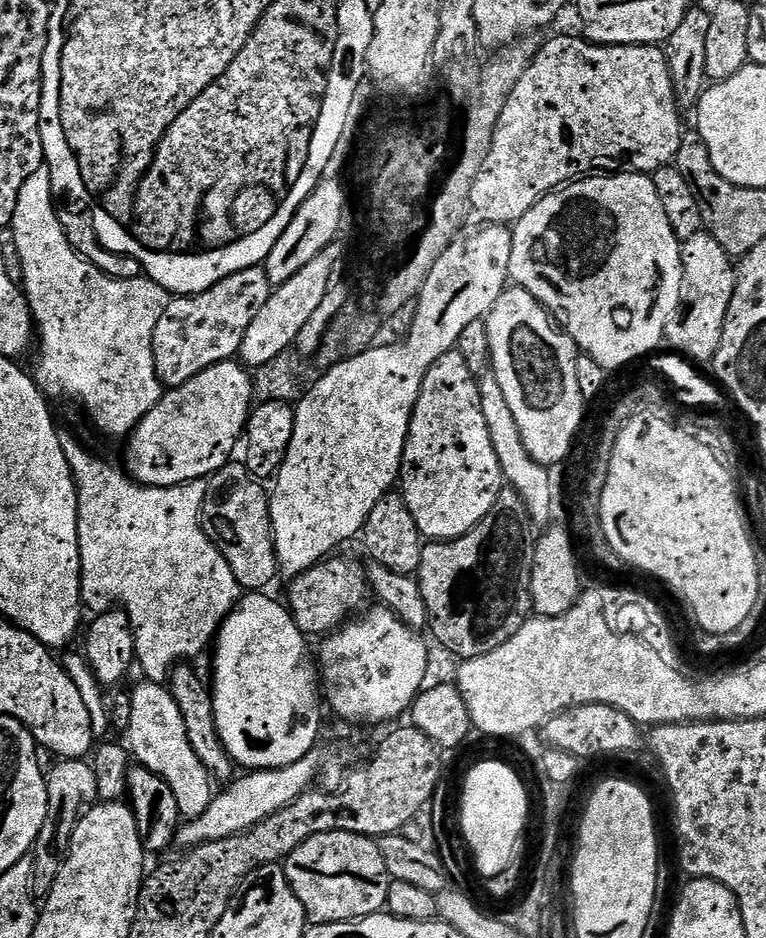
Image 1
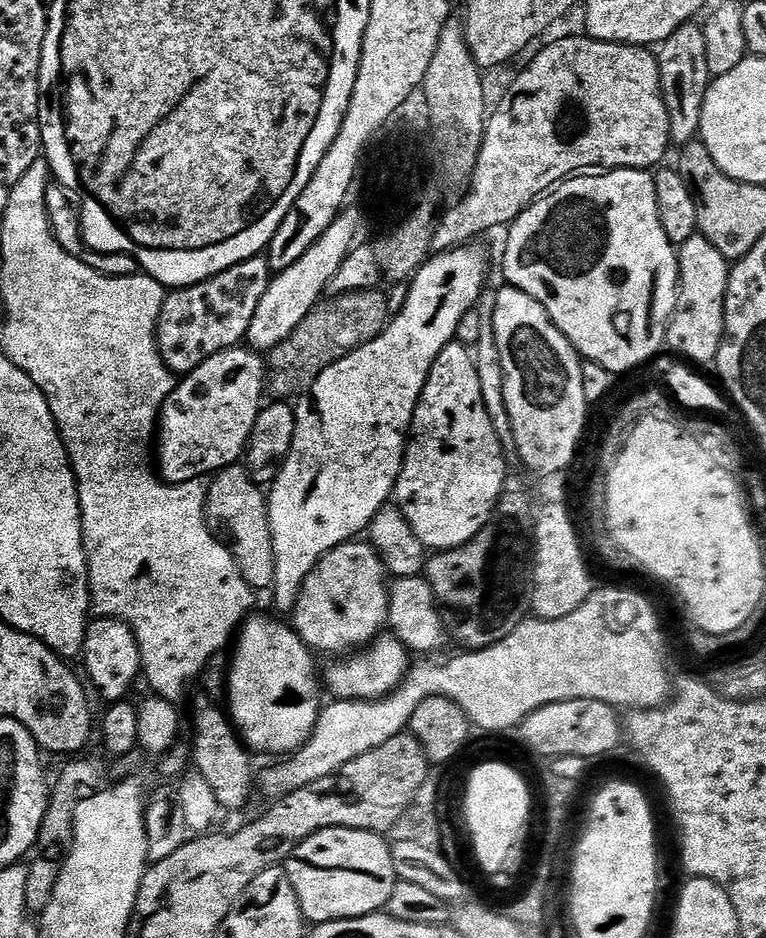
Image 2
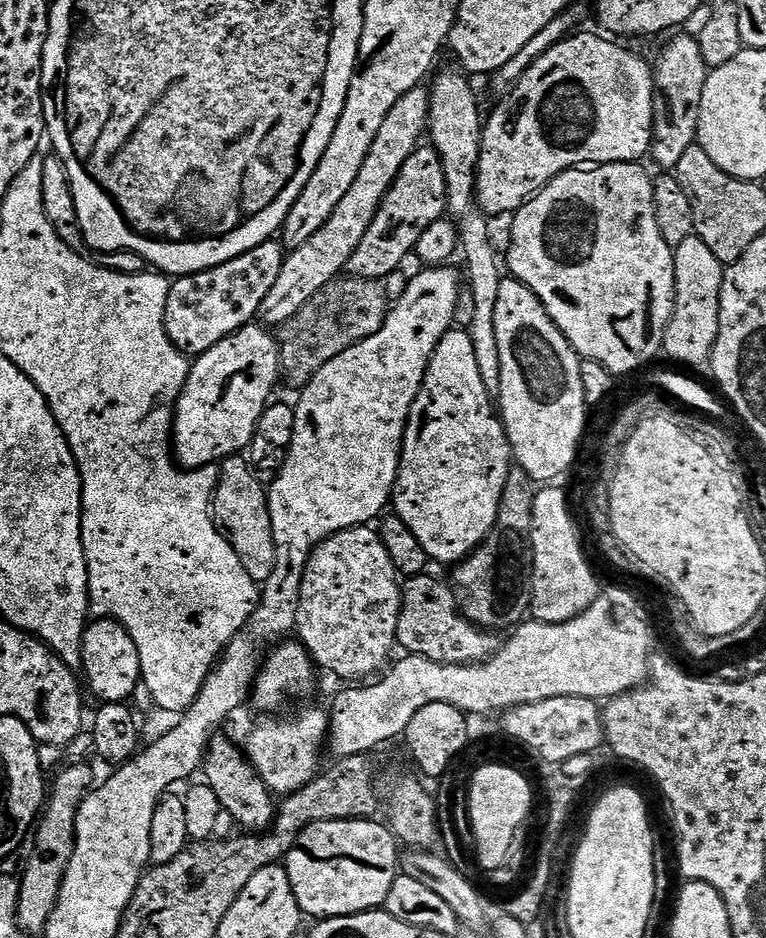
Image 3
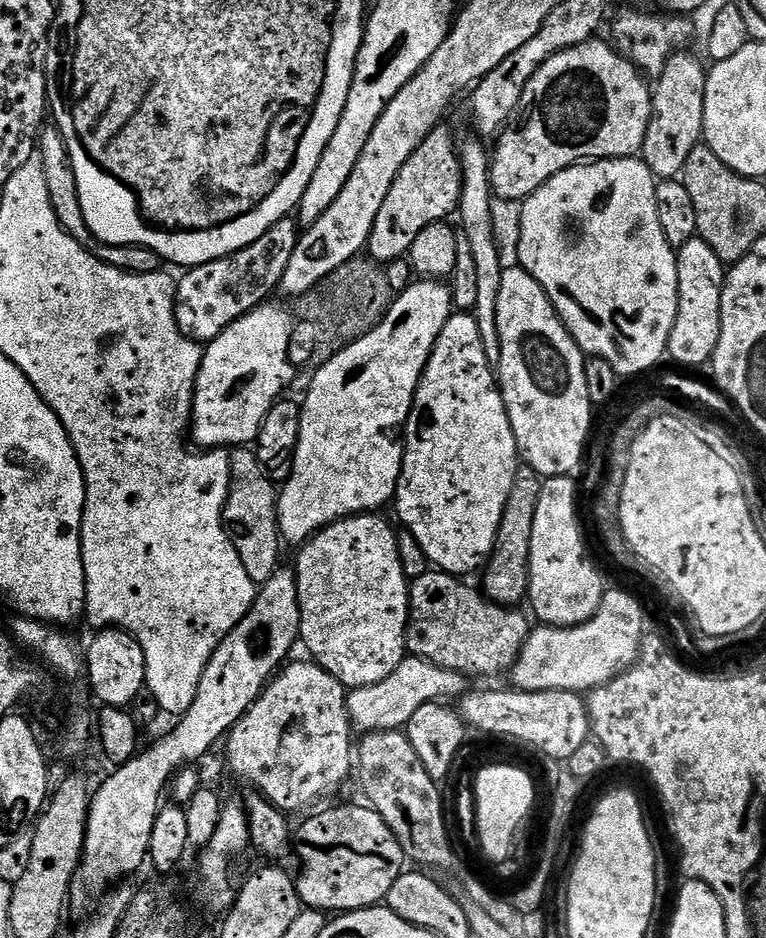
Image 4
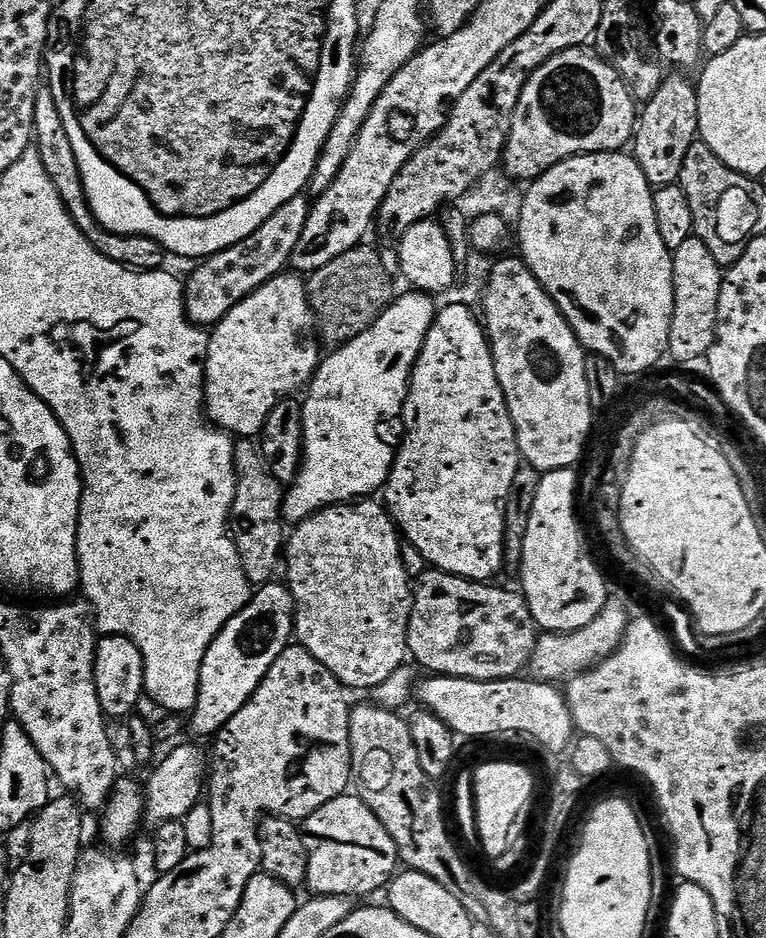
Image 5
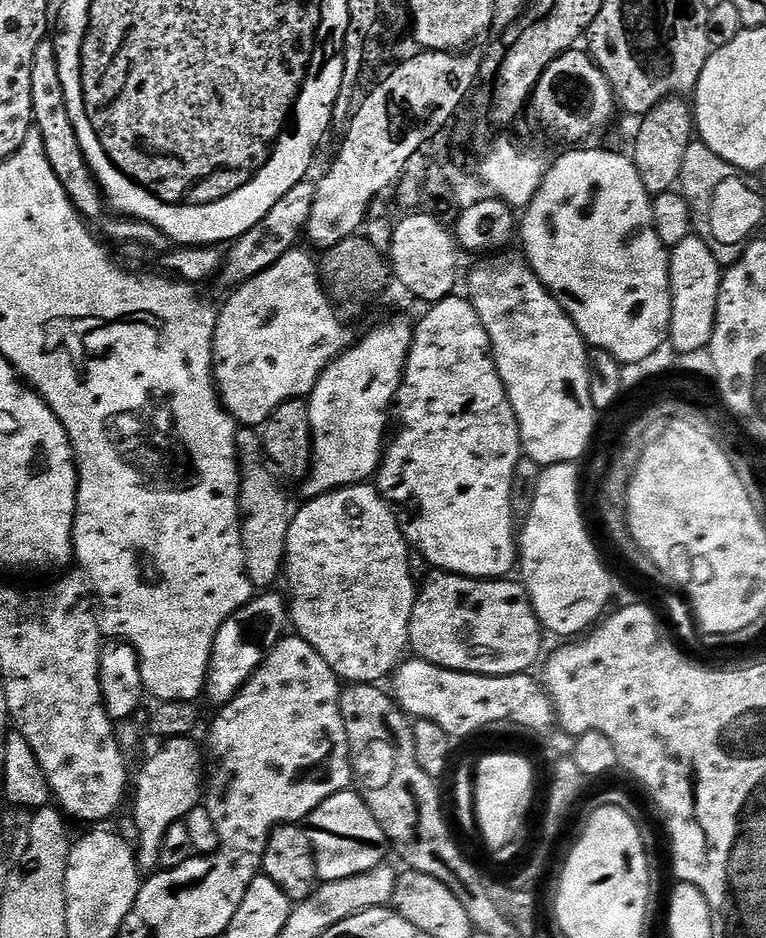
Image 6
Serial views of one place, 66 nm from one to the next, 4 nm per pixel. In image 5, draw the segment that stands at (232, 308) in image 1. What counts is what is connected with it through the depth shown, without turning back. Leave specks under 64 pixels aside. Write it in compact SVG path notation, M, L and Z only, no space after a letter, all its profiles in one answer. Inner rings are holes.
M301 194L290 198L254 234L250 234L242 242L222 250L218 254L207 257L195 265L184 284L184 309L188 311L188 319L197 326L214 326L238 302L242 302L254 290L281 275L292 263L292 251L302 238L302 230L308 221L310 200ZM285 267L285 268L284 268Z

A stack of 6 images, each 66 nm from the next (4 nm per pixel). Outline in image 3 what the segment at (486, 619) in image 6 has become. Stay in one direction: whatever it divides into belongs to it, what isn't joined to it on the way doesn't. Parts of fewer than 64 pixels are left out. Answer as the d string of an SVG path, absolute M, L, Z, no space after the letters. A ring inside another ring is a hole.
M428 575L413 576L403 585L396 631L399 647L405 648L405 653L425 656L439 664L478 664L495 656L502 647L501 637L496 637L492 633L495 631L485 630L479 623L471 624L460 613L457 589L449 581L448 585L446 581Z

